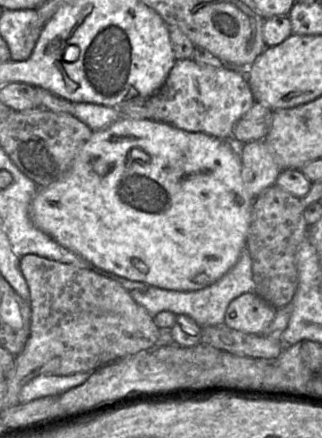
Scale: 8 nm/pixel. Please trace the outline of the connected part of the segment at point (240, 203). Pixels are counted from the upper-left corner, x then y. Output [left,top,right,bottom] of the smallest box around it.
[30,117,254,291]

